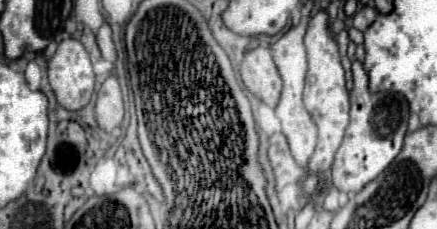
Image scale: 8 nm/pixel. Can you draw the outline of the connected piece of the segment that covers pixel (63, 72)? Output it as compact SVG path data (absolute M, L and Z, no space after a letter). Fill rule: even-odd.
M62 40L48 62L48 80L56 100L66 110L80 110L94 92L94 72L90 56L80 40Z

